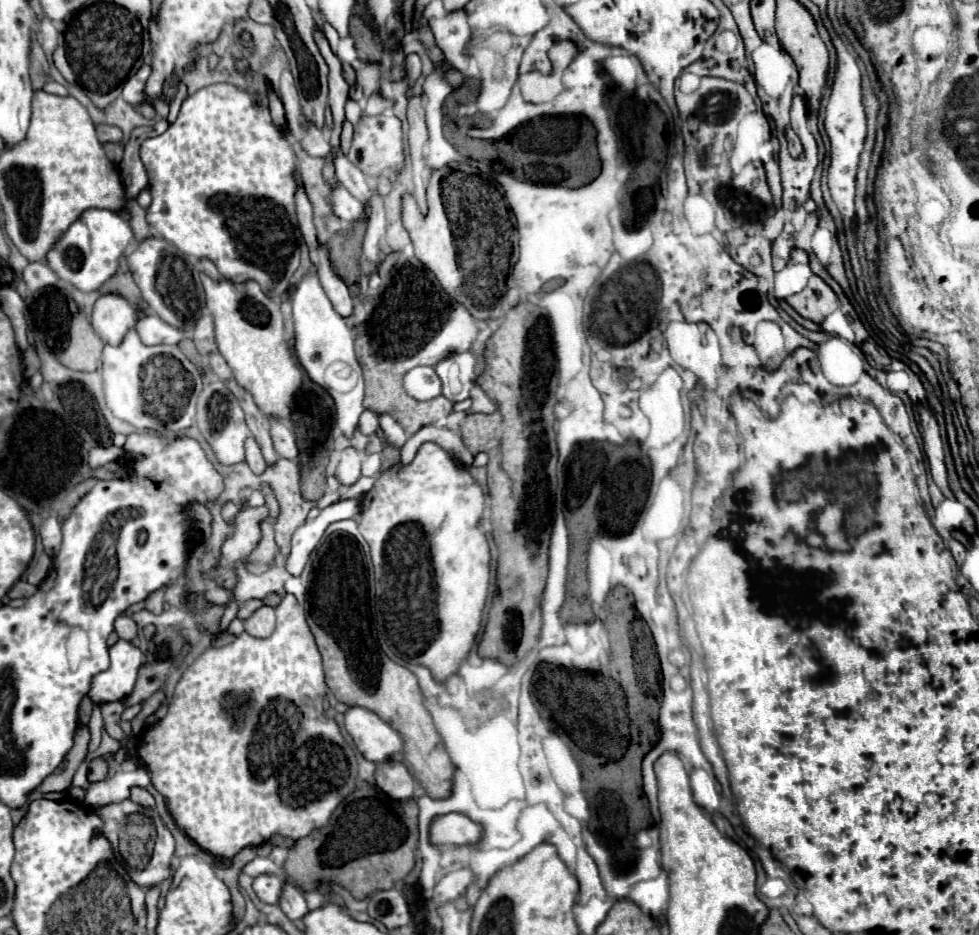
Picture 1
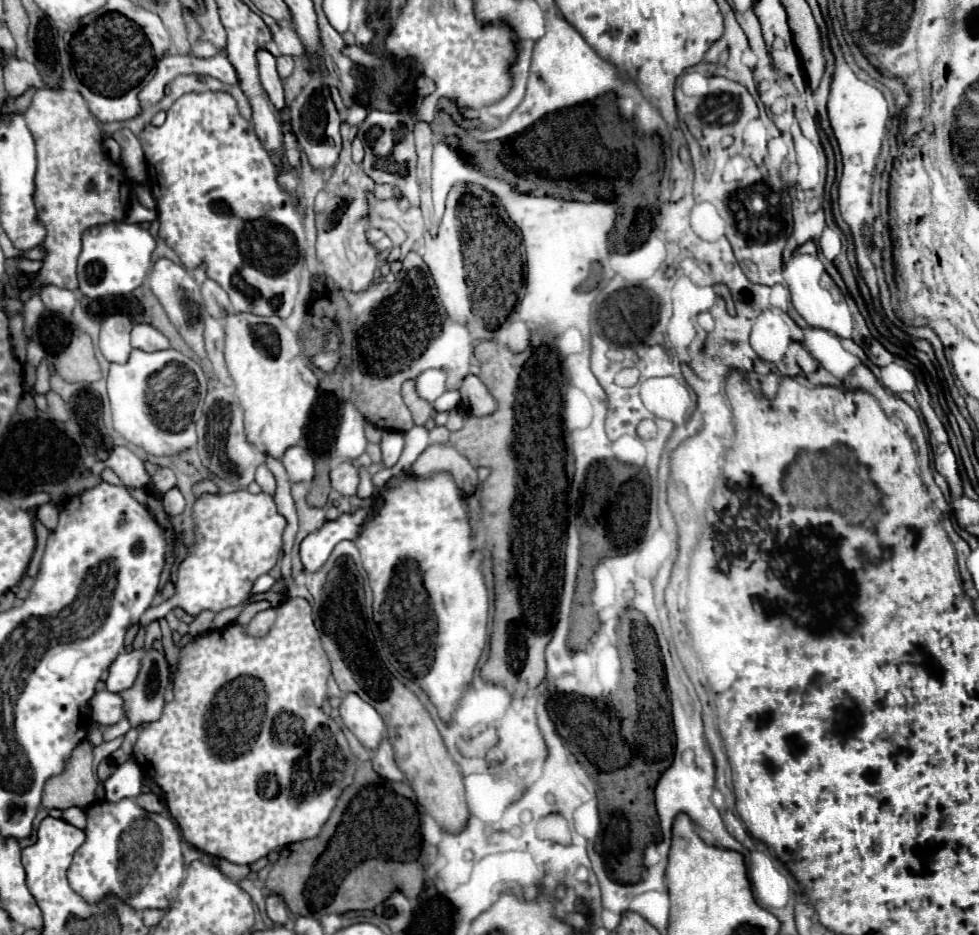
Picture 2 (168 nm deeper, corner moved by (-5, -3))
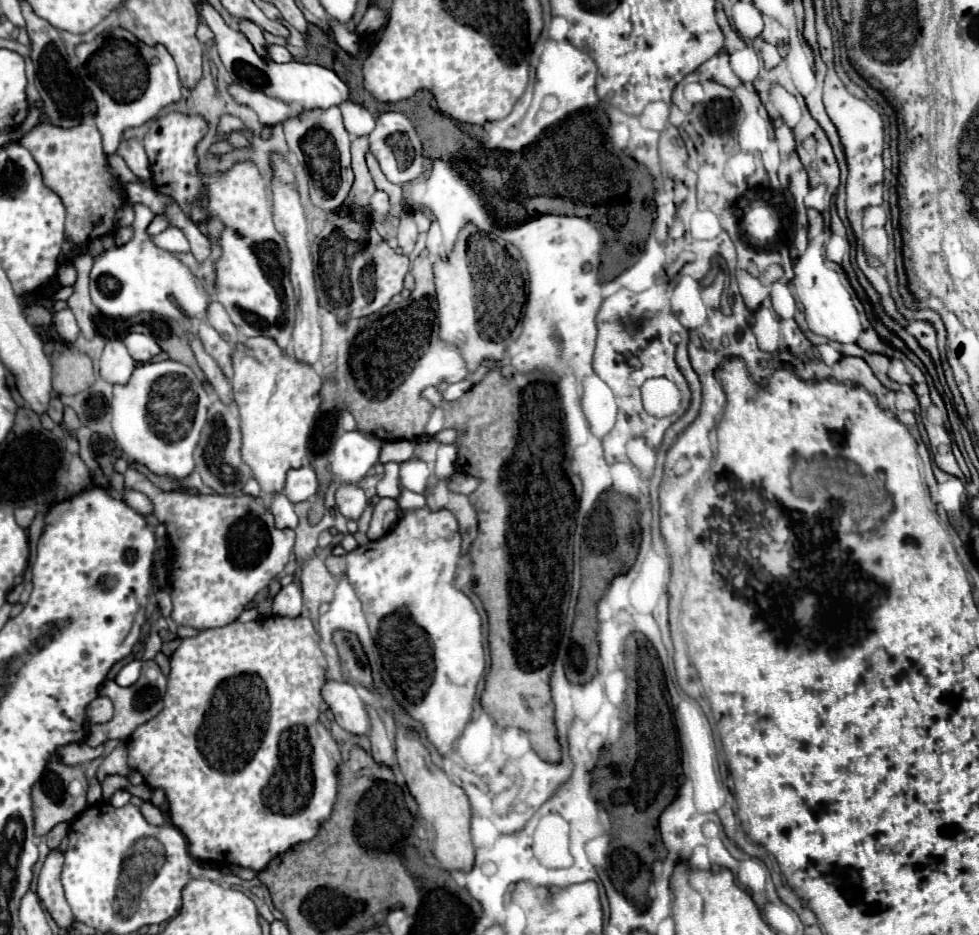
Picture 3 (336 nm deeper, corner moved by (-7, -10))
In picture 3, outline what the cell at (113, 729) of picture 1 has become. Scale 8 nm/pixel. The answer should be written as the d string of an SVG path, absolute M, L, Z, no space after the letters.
M99 696L87 706L87 718L91 724L103 724L113 718L113 704L109 698Z

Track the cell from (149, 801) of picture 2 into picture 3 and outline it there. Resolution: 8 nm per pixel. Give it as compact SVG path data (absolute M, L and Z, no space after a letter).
M143 802L141 814L143 814L143 818L147 818L147 822L151 822L151 824L155 824L155 826L165 824L165 816L163 816L161 810L159 810L157 806L153 806L151 802Z

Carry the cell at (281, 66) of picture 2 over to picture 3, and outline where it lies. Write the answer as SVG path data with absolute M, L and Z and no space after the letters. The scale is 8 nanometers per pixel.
M267 44L267 52L275 62L291 62L293 56L289 54L289 50L285 46L277 46L277 44Z

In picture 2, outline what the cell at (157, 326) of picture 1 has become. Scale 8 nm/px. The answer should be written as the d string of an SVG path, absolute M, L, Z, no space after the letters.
M137 323L131 331L131 345L143 351L161 351L169 349L169 339L155 327L147 323Z

